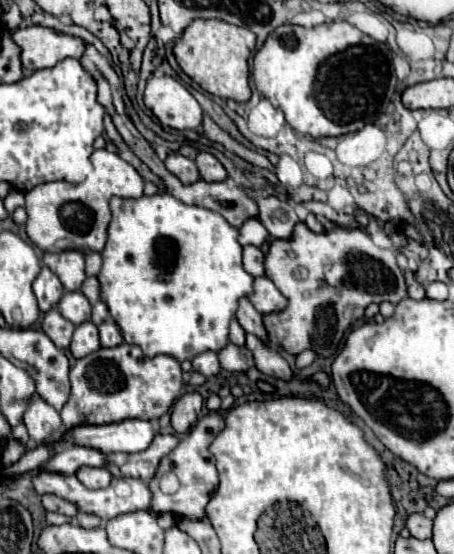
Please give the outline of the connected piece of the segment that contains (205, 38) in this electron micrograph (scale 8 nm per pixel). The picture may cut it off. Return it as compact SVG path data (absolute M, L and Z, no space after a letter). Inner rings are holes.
M192 21L176 41L174 55L182 71L204 91L222 99L234 99L242 103L250 99L248 59L254 45L256 37L254 33L250 33L250 29L242 29L224 21Z

